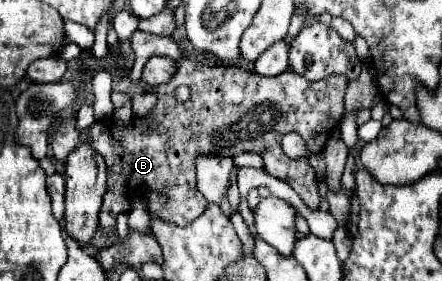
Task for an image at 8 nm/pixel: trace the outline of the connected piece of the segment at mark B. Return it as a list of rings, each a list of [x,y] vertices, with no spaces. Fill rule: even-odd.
[[[179,59],[177,61],[177,73],[171,77],[169,83],[159,85],[155,89],[157,93],[157,105],[153,107],[153,111],[145,117],[133,117],[131,123],[127,127],[119,127],[115,123],[109,121],[95,121],[91,127],[79,131],[75,127],[75,117],[65,117],[53,137],[51,137],[51,149],[55,159],[65,161],[67,155],[81,143],[81,141],[91,141],[93,149],[97,153],[101,153],[107,161],[107,169],[109,169],[109,179],[107,179],[107,193],[103,197],[103,207],[99,213],[99,225],[105,233],[111,233],[111,229],[115,227],[115,217],[119,213],[127,213],[131,211],[131,195],[133,191],[129,189],[147,189],[147,209],[153,215],[159,215],[161,219],[167,219],[171,223],[177,225],[187,225],[193,219],[197,219],[203,211],[205,211],[205,197],[201,197],[197,185],[195,185],[195,157],[197,153],[217,153],[217,155],[227,155],[233,157],[237,153],[245,153],[245,151],[255,151],[259,155],[263,155],[263,163],[265,163],[265,171],[273,177],[279,177],[283,181],[287,181],[297,193],[299,197],[305,201],[305,205],[309,209],[317,209],[319,207],[319,187],[317,187],[317,177],[315,171],[309,163],[309,157],[299,157],[299,159],[291,159],[283,153],[281,149],[281,137],[285,133],[299,133],[307,145],[307,149],[311,153],[317,153],[325,147],[325,141],[329,139],[331,131],[339,125],[339,119],[343,115],[343,97],[347,91],[347,83],[345,77],[325,77],[325,81],[307,81],[305,77],[301,77],[299,73],[293,71],[285,71],[281,75],[275,77],[263,77],[255,71],[247,71],[243,67],[231,67],[231,65],[205,65],[201,61],[195,59]],[[179,85],[187,85],[191,89],[191,97],[185,103],[179,103],[175,99],[175,89]],[[159,191],[167,193],[169,199],[165,205],[158,205]]]

